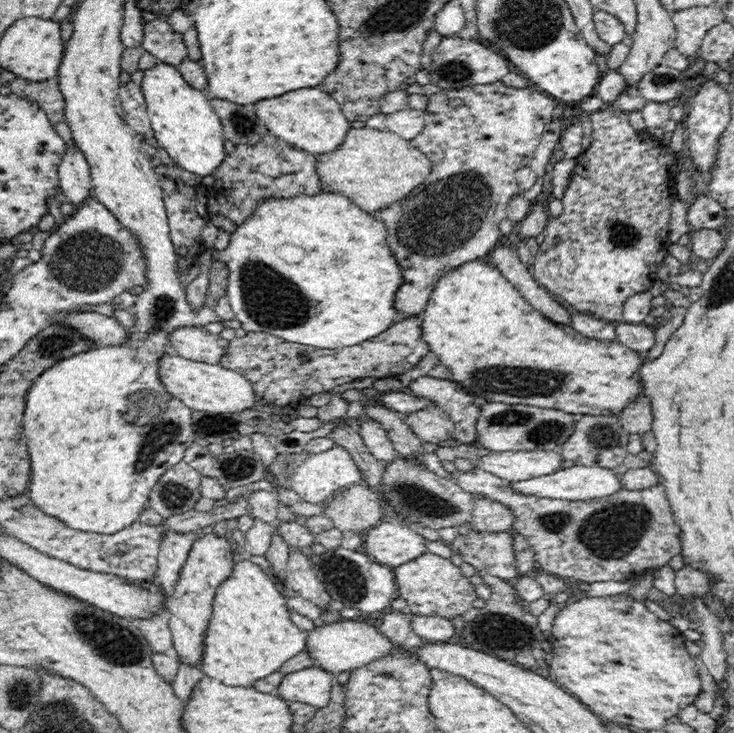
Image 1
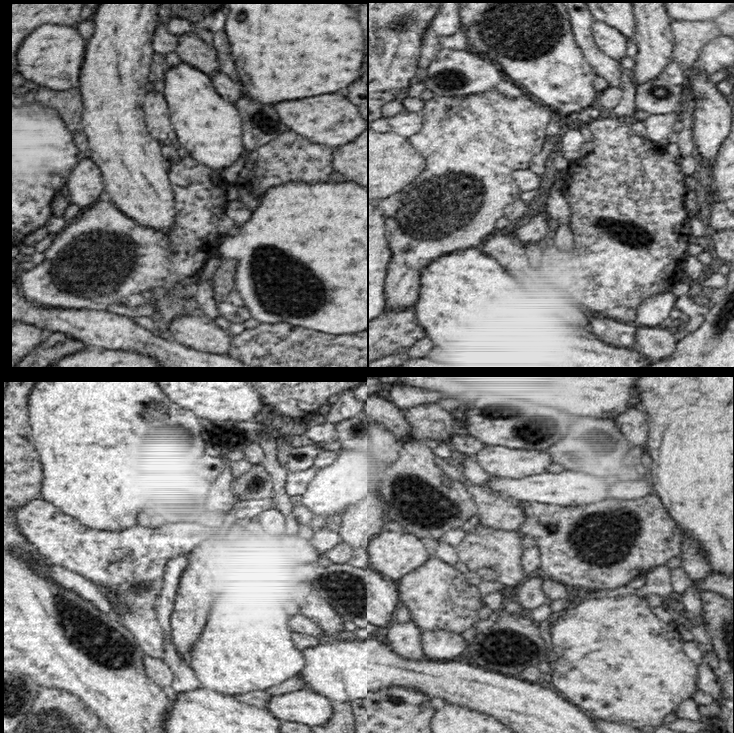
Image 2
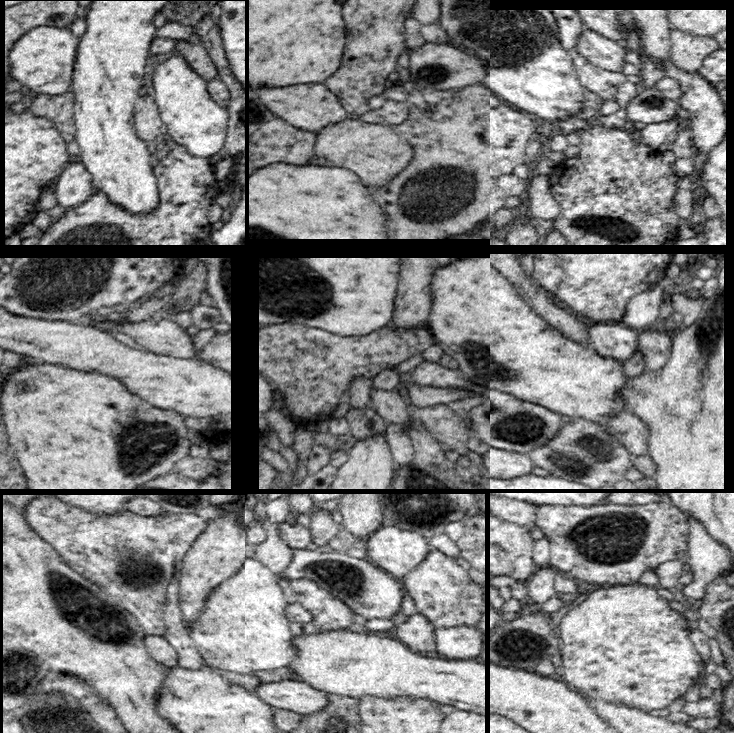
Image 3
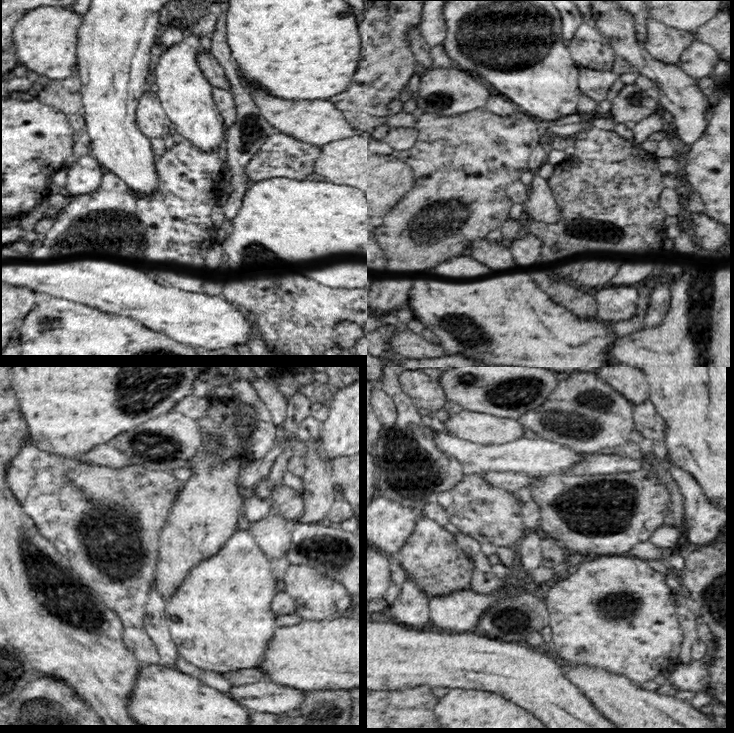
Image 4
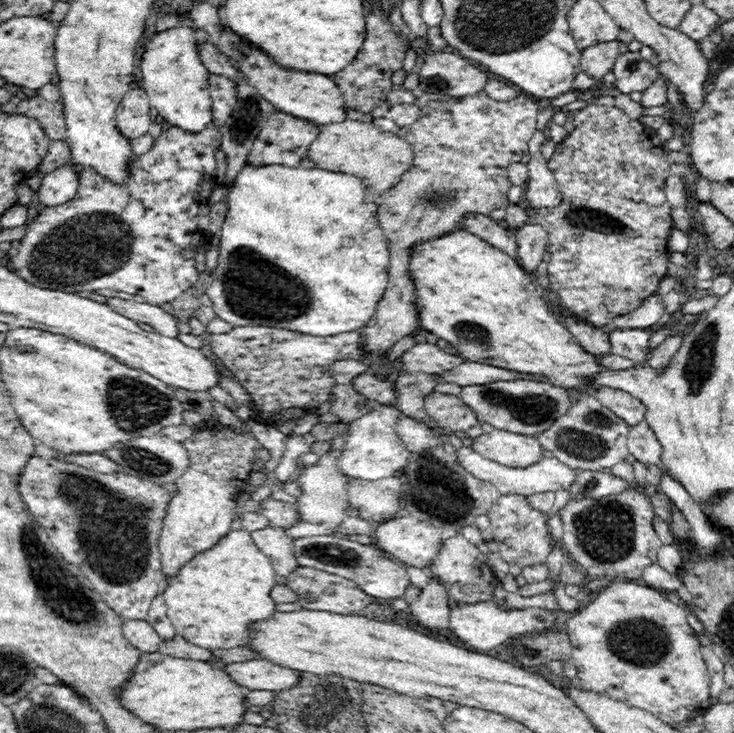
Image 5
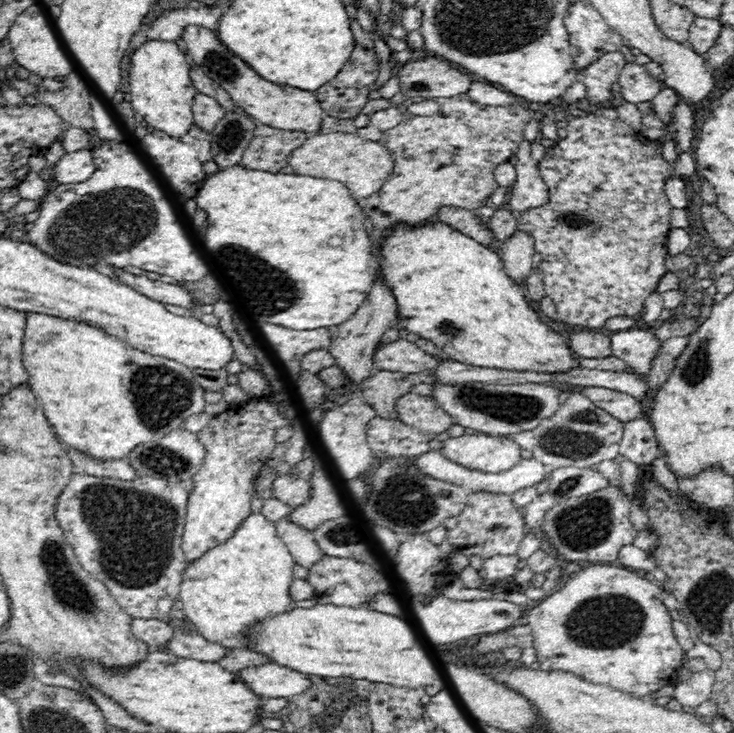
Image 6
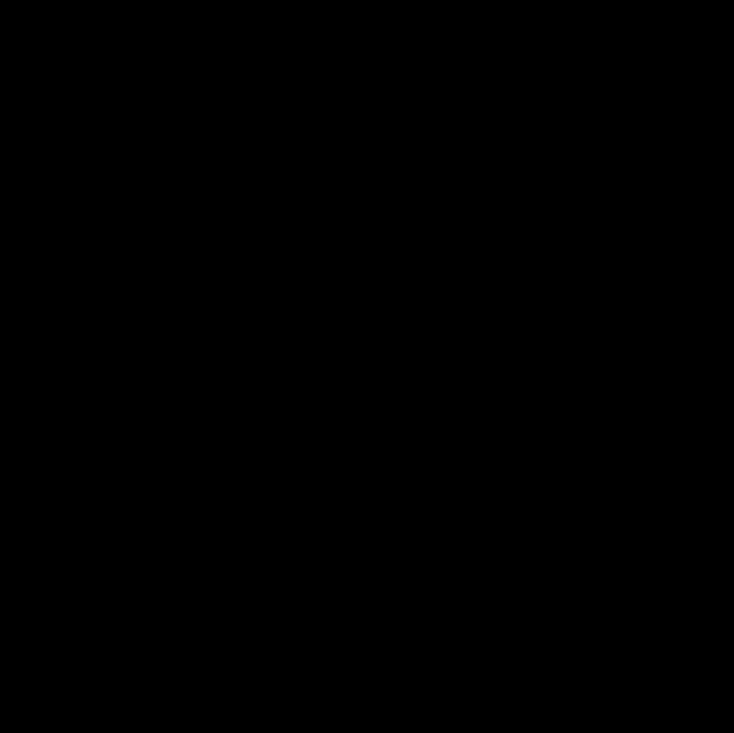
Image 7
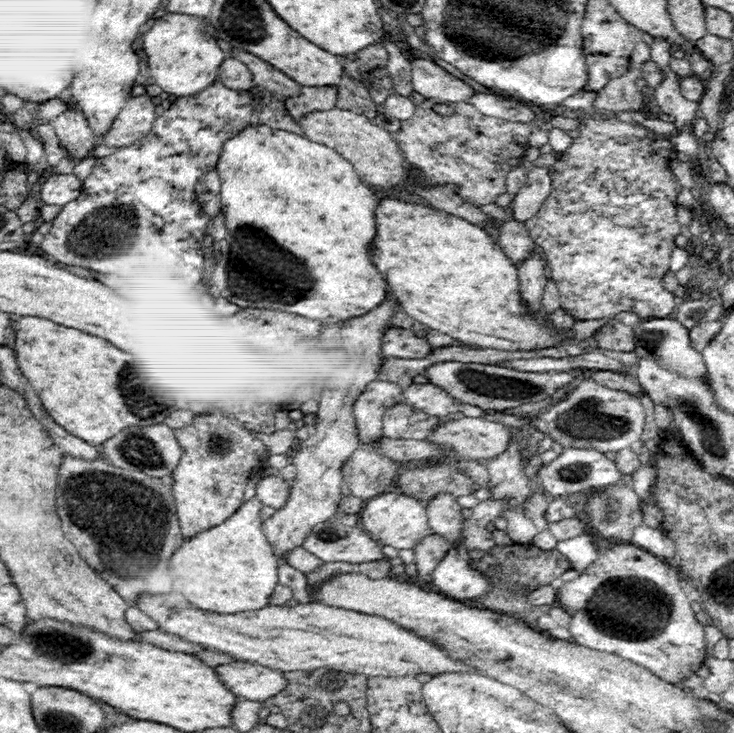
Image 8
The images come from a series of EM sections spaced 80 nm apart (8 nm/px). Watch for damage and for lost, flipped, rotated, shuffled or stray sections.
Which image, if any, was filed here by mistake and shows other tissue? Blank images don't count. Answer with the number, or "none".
none

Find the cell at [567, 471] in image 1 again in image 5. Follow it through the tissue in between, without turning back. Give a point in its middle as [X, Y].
[551, 474]

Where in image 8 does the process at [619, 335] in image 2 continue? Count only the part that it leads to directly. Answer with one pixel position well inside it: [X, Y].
[672, 373]

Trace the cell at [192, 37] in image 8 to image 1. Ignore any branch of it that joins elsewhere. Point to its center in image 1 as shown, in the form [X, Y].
[182, 120]

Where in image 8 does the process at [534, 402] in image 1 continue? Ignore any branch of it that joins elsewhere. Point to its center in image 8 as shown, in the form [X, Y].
[453, 278]

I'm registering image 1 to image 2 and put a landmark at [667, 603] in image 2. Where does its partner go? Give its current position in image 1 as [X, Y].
[672, 598]

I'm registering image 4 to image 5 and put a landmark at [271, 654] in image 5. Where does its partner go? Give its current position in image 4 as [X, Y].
[267, 673]

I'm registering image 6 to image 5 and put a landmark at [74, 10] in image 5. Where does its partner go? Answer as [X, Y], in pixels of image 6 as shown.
[66, 17]

